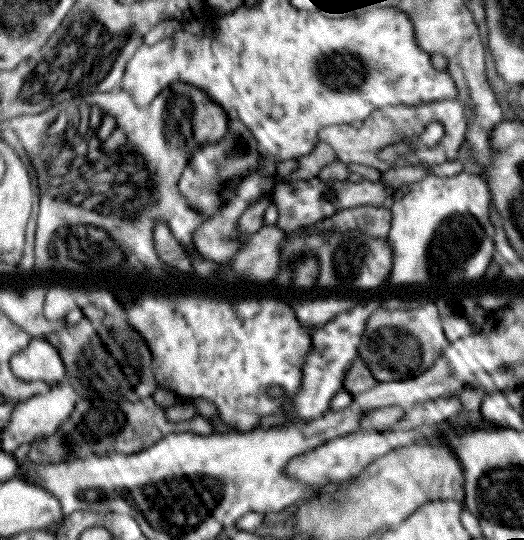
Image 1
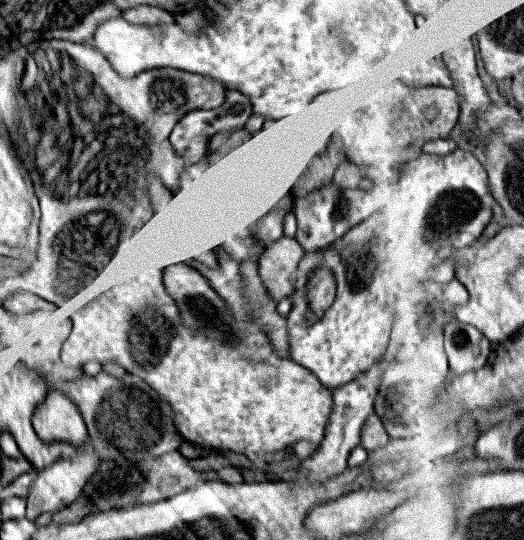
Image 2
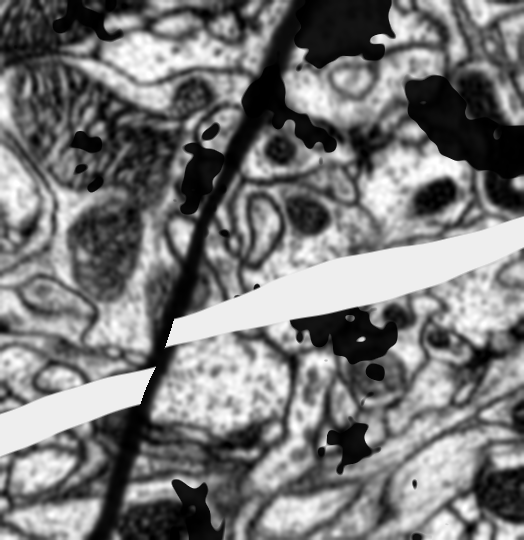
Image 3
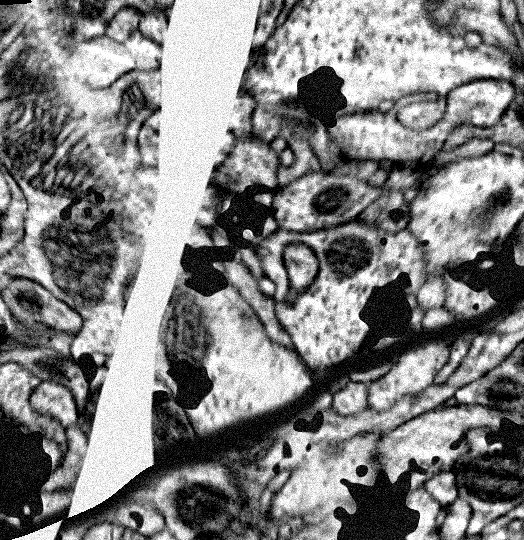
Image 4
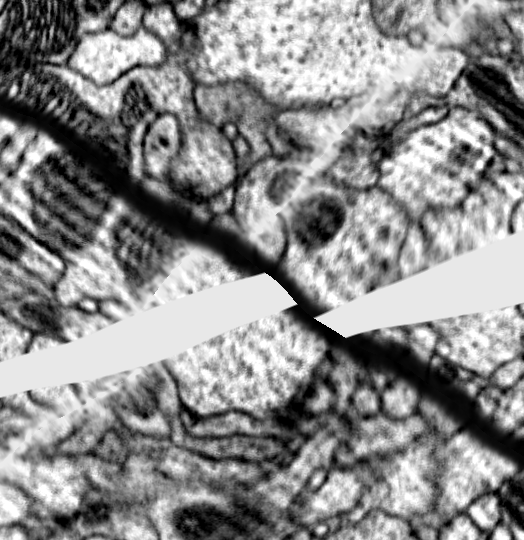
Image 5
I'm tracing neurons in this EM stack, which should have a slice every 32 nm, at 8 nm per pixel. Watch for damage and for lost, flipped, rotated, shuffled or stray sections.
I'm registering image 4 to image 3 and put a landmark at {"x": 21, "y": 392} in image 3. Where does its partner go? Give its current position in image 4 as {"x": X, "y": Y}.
{"x": 16, "y": 414}

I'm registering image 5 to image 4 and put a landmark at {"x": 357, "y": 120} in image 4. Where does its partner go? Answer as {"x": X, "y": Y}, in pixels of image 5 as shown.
{"x": 308, "y": 113}

